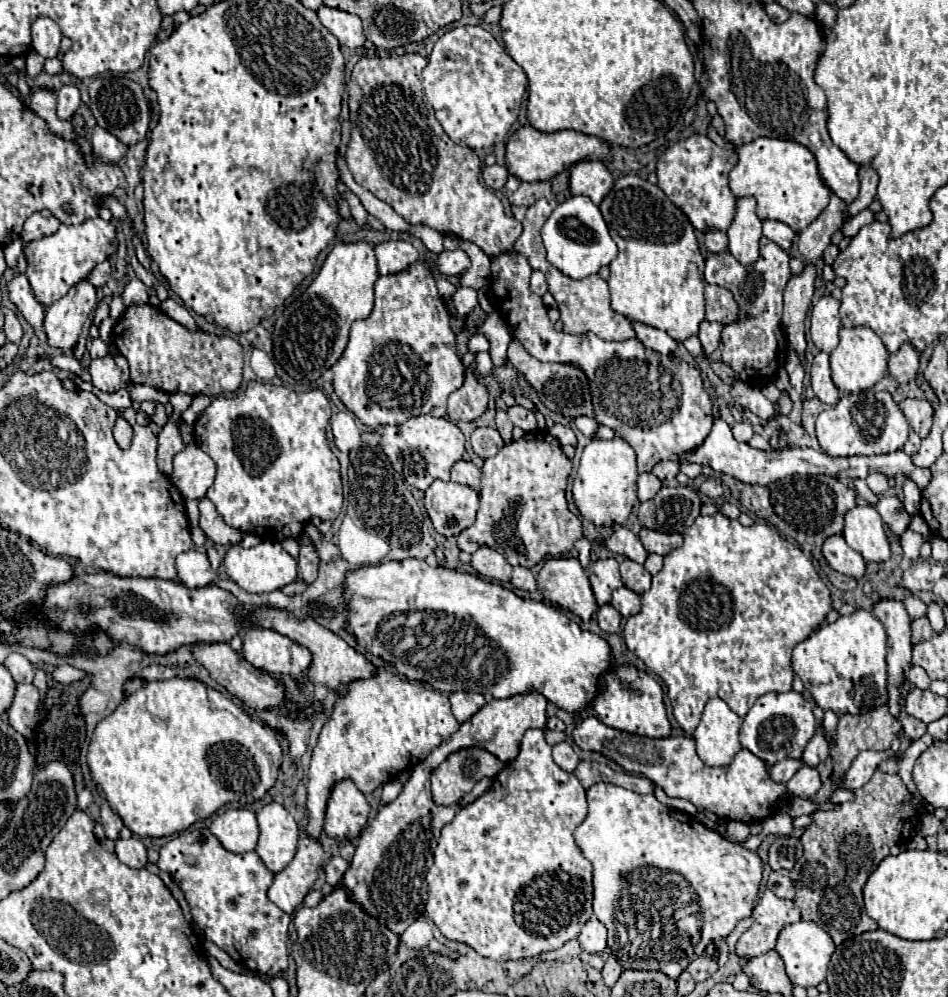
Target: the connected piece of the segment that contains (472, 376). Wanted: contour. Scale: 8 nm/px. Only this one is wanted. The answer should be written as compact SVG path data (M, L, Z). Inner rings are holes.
M474 363L466 369L464 385L448 397L448 417L452 421L476 421L488 405L488 387L476 375Z

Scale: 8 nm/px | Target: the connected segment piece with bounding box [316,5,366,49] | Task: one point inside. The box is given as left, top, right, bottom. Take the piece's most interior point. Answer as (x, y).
(348, 28)

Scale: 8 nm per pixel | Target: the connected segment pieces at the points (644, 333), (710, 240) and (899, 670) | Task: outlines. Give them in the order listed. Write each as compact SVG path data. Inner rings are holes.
M632 321L634 325L634 331L636 331L636 337L650 349L662 353L662 355L670 355L676 351L678 343L664 331L660 329L654 329L654 327L648 327L648 325L642 325L642 323L636 323Z
M708 231L706 233L706 249L708 253L724 253L728 251L728 237L722 231Z
M880 601L874 607L874 615L882 621L888 635L888 707L896 717L900 711L900 681L912 667L910 617L900 601Z

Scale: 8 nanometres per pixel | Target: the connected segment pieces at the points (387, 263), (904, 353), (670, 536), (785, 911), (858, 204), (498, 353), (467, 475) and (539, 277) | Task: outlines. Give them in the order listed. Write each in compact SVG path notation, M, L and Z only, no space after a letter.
M390 239L376 245L376 257L380 275L390 275L404 271L408 265L412 265L418 259L418 251L410 241Z
M904 343L896 355L890 355L888 373L898 383L908 383L918 373L918 359L920 359L920 353L910 343Z
M642 529L638 537L648 553L658 553L658 555L668 555L672 549L682 545L682 535L678 533L660 533L652 529Z
M766 889L758 899L752 917L754 925L736 943L736 953L740 957L756 957L774 949L782 927L800 921L800 909L794 901L780 899Z
M862 167L862 169L858 171L858 179L860 179L860 193L858 193L856 201L848 203L848 217L844 219L844 223L850 221L850 219L852 219L854 215L858 215L860 211L868 209L870 203L874 201L874 197L876 197L876 185L878 185L878 175L876 175L876 171L874 171L872 167Z
M492 313L484 321L484 325L480 329L472 329L472 333L486 335L490 339L490 355L492 355L494 367L504 365L506 349L508 349L508 343L510 343L510 331L508 331L506 321L498 313Z
M456 461L456 465L452 465L452 481L454 483L462 483L468 485L472 489L480 489L480 469L474 467L474 463L468 461Z
M534 271L534 273L532 273L532 279L530 279L530 291L536 293L538 297L542 297L542 295L548 291L546 277L544 277L540 271Z

